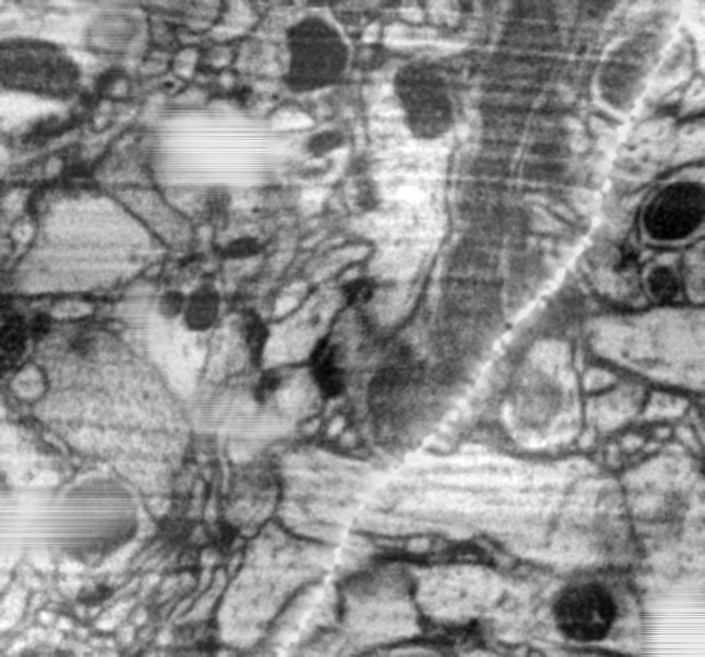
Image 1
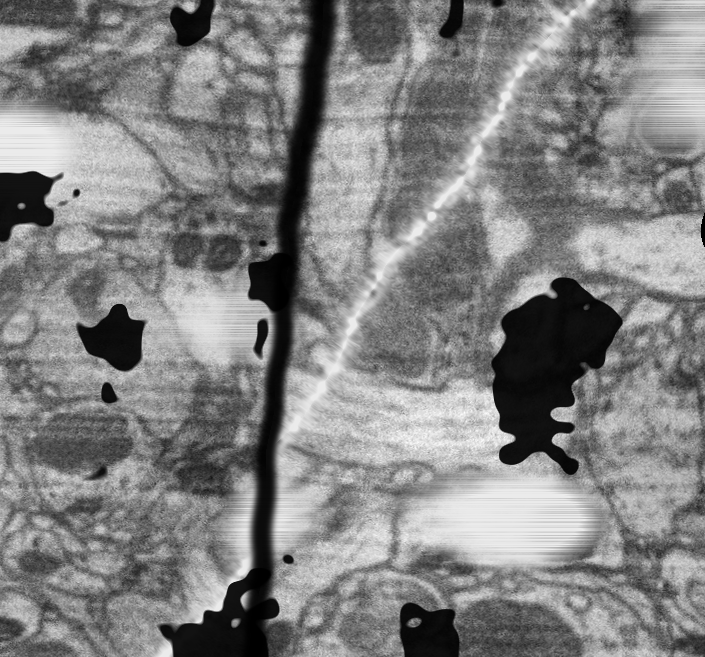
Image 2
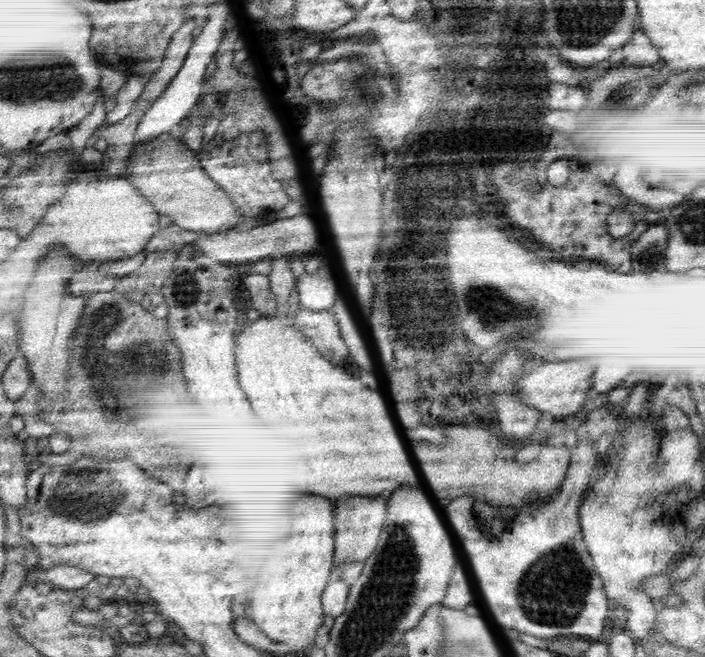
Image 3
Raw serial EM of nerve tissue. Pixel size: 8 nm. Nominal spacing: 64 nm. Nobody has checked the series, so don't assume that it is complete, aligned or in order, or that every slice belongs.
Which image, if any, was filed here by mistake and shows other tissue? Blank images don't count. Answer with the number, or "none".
none

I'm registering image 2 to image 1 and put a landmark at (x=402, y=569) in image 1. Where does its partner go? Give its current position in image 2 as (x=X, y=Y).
(x=383, y=500)

